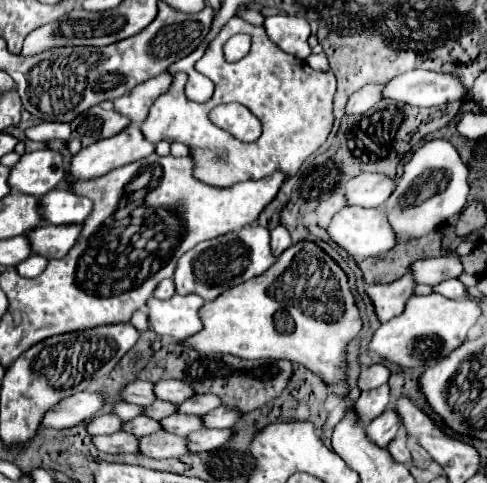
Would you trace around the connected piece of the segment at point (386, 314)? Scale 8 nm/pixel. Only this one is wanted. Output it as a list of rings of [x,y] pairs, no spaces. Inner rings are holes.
[[[410,273],[392,283],[386,283],[386,285],[376,285],[376,283],[368,285],[366,295],[370,297],[370,301],[374,305],[378,321],[386,323],[392,317],[400,315],[408,297],[412,295],[412,289],[414,289],[414,281],[412,281]]]

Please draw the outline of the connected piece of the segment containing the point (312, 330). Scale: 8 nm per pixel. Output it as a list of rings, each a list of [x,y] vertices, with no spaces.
[[[300,241],[286,249],[276,263],[246,283],[226,289],[214,301],[206,301],[200,307],[202,331],[182,341],[184,347],[192,347],[202,355],[208,353],[230,353],[240,359],[288,359],[292,363],[302,363],[310,371],[324,377],[332,385],[338,397],[346,397],[346,345],[362,329],[358,309],[354,305],[352,291],[348,287],[346,273],[314,243]]]

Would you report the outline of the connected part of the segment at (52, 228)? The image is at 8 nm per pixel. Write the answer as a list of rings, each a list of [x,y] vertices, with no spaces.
[[[40,225],[26,233],[32,253],[46,259],[60,259],[76,243],[80,235],[80,225]]]

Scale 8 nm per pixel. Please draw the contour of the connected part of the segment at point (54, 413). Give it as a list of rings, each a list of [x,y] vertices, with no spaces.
[[[80,391],[68,399],[62,399],[56,407],[52,407],[52,411],[44,415],[42,427],[54,427],[54,429],[74,427],[98,415],[102,407],[104,407],[104,395]]]

